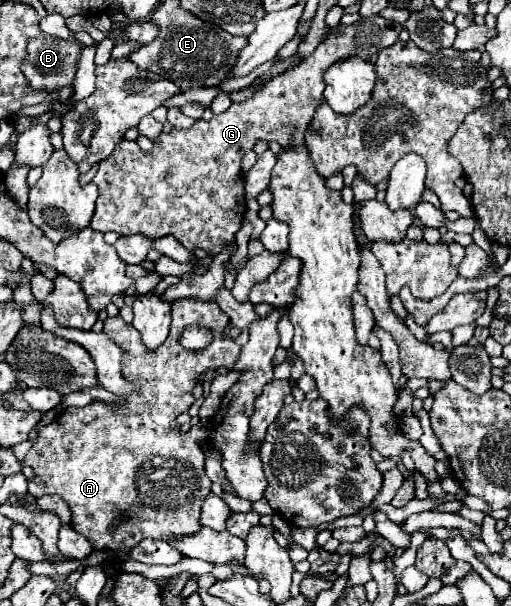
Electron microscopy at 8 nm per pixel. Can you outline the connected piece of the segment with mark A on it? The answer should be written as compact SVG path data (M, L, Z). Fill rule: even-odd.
M182 298L171 305L170 332L166 342L158 350L146 350L146 346L142 346L138 330L132 324L126 324L120 316L104 320L104 332L126 350L122 374L142 386L142 394L138 394L138 398L124 398L130 404L130 410L120 408L118 412L112 412L112 404L106 402L92 402L84 408L68 408L56 418L56 422L38 430L38 440L24 458L24 464L28 464L36 474L36 478L28 482L28 492L32 496L62 496L72 510L72 530L88 538L94 546L94 552L108 552L114 560L128 560L130 550L144 538L162 538L172 544L174 540L196 534L202 528L202 502L212 492L212 482L204 470L204 452L198 446L198 440L206 438L206 428L196 425L182 434L176 424L176 416L192 406L192 388L196 376L210 368L234 366L240 354L240 346L232 338L224 336L228 318L216 302ZM192 324L206 326L214 334L212 342L202 350L186 350L180 344L184 328Z

